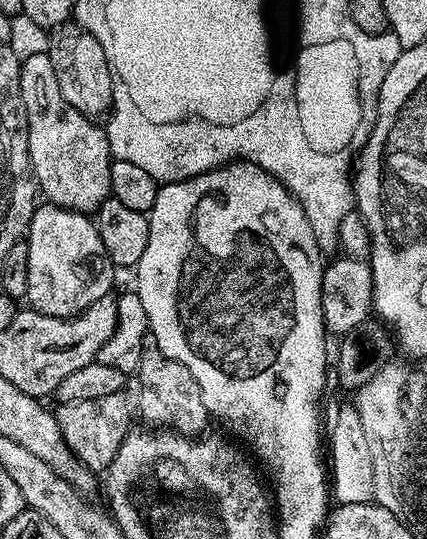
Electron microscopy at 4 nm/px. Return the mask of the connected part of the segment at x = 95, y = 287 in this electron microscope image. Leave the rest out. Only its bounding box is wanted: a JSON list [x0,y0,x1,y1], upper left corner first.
[26,203,118,317]

